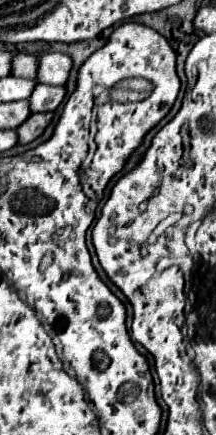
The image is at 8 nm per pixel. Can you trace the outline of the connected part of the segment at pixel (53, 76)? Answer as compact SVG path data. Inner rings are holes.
M43 53L37 59L37 83L65 85L71 71L71 57L65 53Z

